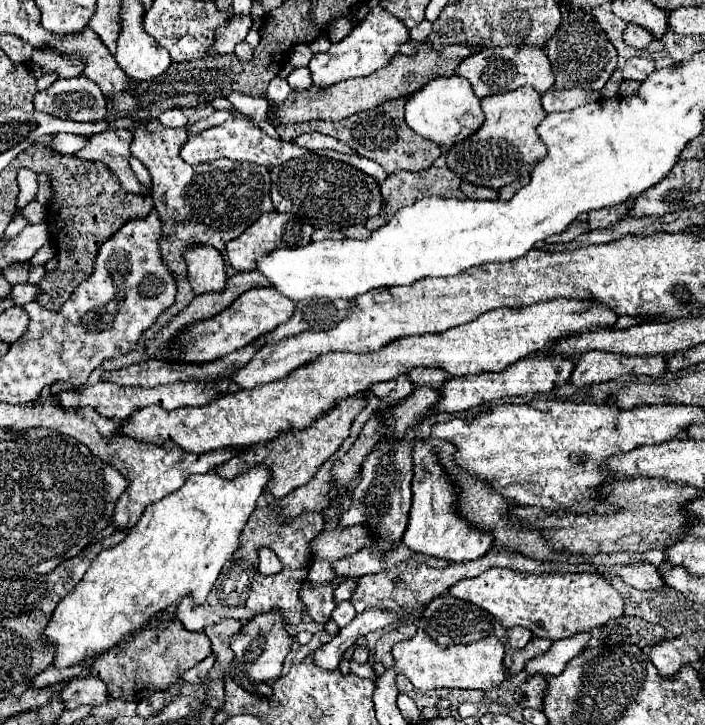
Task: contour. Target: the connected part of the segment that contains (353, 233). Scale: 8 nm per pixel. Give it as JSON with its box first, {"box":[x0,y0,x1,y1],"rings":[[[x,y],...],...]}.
{"box":[344,224,371,239],"rings":[[[355,224],[346,228],[344,234],[347,238],[366,239],[371,232],[363,224]]]}

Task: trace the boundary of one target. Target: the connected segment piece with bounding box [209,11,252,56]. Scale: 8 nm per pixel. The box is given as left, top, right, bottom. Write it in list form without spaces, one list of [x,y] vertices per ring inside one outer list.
[[[231,11],[230,20],[224,27],[215,30],[215,40],[212,48],[209,48],[210,55],[222,56],[232,54],[236,44],[246,40],[246,34],[252,26],[251,15],[238,15]]]

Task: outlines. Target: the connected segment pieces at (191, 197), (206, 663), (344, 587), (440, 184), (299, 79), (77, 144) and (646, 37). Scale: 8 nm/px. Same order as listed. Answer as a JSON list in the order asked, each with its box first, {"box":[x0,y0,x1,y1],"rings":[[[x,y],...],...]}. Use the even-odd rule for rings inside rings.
[{"box":[132,120,274,262],"rings":[[[148,120],[146,128],[136,128],[132,132],[134,132],[132,156],[142,160],[142,164],[148,168],[152,176],[150,196],[162,222],[164,238],[160,240],[160,248],[164,262],[184,262],[182,254],[186,252],[186,248],[194,244],[212,246],[224,254],[226,242],[238,238],[264,212],[274,210],[270,200],[270,170],[258,168],[256,164],[250,162],[230,162],[230,160],[216,160],[214,164],[198,164],[198,166],[186,164],[180,158],[180,148],[184,138],[188,136],[188,128],[166,128],[158,120]]]},{"box":[182,654,216,684],"rings":[[[210,654],[206,660],[202,660],[200,664],[196,664],[194,668],[190,668],[182,678],[186,682],[190,682],[190,684],[202,684],[204,678],[206,678],[206,674],[208,674],[208,670],[214,666],[214,662],[216,662],[216,656]]]},{"box":[334,580,356,604],"rings":[[[350,580],[350,582],[340,584],[340,586],[336,588],[336,592],[334,592],[334,600],[336,600],[336,604],[340,604],[340,602],[344,602],[344,600],[350,600],[354,588],[356,588],[356,580]]]},{"box":[382,168,464,208],"rings":[[[428,168],[422,172],[398,172],[390,174],[382,184],[382,204],[386,208],[410,206],[426,196],[440,198],[464,198],[460,192],[460,178],[448,168]]]},{"box":[288,68,312,92],"rings":[[[296,68],[288,78],[288,84],[292,90],[296,92],[304,92],[312,86],[312,80],[310,80],[310,70],[308,68]]]},{"box":[50,134,88,154],"rings":[[[62,134],[62,136],[54,136],[54,140],[50,142],[50,148],[54,148],[60,154],[72,154],[72,152],[78,152],[78,150],[82,150],[86,146],[84,144],[86,138],[88,136],[82,136],[82,134]]]},{"box":[624,24,654,48],"rings":[[[628,24],[626,32],[624,32],[624,42],[628,46],[634,46],[634,48],[646,48],[650,42],[654,40],[654,36],[650,36],[644,28],[634,28],[632,24]]]}]

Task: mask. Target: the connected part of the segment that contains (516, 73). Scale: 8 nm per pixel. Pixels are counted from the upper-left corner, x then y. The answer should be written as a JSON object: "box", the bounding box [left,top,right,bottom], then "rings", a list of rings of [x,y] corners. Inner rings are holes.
{"box":[456,46,554,98],"rings":[[[502,46],[502,48],[484,48],[472,56],[468,56],[458,68],[456,74],[462,78],[468,78],[474,94],[478,98],[486,98],[492,94],[504,94],[510,90],[516,90],[524,84],[530,84],[540,94],[548,92],[554,84],[554,72],[550,66],[550,60],[546,58],[546,52],[538,46]]]}

